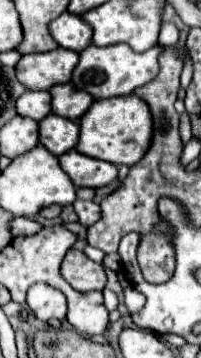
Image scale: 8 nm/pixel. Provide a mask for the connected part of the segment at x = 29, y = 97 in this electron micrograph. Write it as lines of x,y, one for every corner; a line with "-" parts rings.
26,90
16,102
16,110
18,110
20,116
28,116
28,118
32,118
36,122
44,120
48,114
52,114
50,92

